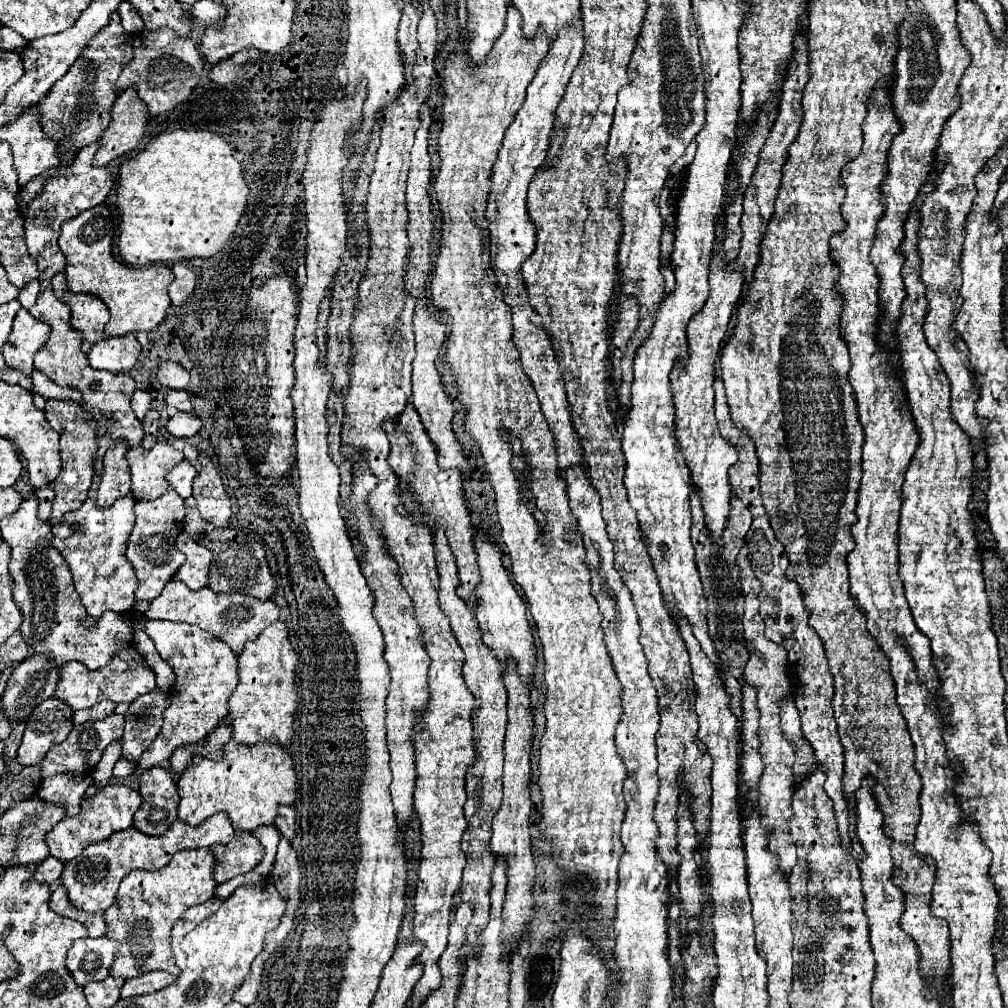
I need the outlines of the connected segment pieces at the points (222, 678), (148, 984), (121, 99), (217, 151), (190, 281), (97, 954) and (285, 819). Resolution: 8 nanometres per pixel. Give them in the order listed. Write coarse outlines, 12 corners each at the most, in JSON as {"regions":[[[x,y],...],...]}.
{"regions":[[[147,621],[173,667],[163,729],[139,769],[197,743],[229,711],[237,657],[195,625]],[[165,971],[131,977],[121,997],[159,991],[177,977]],[[135,89],[111,107],[93,165],[133,151],[147,125]],[[209,131],[121,163],[119,255],[213,257],[247,183]],[[183,263],[171,271],[175,281],[169,285],[169,299],[181,305],[193,291],[195,277]],[[85,937],[65,965],[77,985],[109,977],[117,941]],[[289,805],[277,809],[273,825],[277,831],[295,837],[295,809]]]}

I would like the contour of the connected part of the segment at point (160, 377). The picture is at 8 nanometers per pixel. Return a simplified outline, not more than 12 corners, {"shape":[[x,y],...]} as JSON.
{"shape":[[159,363],[157,381],[167,389],[185,389],[189,371],[179,363]]}

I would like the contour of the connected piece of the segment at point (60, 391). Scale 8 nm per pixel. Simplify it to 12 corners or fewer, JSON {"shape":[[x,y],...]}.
{"shape":[[41,371],[31,373],[33,395],[81,401],[77,387],[59,387]]}

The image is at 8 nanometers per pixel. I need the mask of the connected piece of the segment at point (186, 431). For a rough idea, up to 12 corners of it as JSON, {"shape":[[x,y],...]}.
{"shape":[[175,413],[165,429],[177,439],[199,433],[201,419],[193,413]]}

